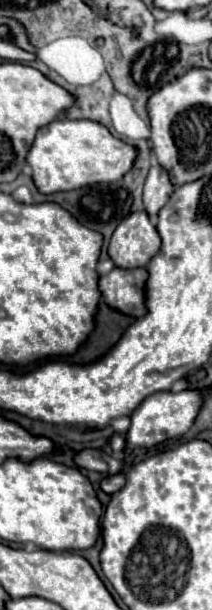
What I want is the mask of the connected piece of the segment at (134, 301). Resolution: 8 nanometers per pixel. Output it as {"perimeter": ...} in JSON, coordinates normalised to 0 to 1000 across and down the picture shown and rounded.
{"perimeter":[[[538,439],[519,449],[472,456],[472,479],[500,498],[575,515],[670,521],[689,518],[689,459],[698,443],[575,443]]]}

